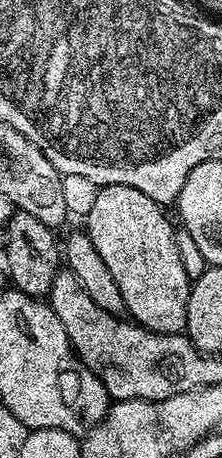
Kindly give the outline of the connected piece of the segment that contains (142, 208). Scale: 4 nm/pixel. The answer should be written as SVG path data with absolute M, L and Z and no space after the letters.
M106 184L99 189L94 206L86 217L86 233L99 257L106 262L115 285L127 308L127 315L142 328L159 332L162 336L180 334L188 326L188 289L190 275L184 260L180 257L180 248L176 245L176 232L170 221L164 217L165 209L156 204L142 190L134 190L134 186Z

